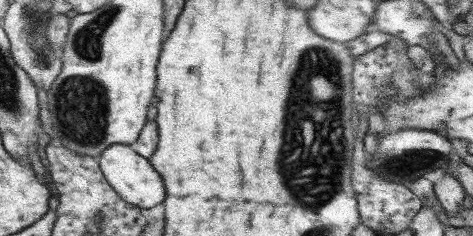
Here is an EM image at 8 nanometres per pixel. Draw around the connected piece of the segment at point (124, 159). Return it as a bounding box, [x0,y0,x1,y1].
[99,143,167,212]

